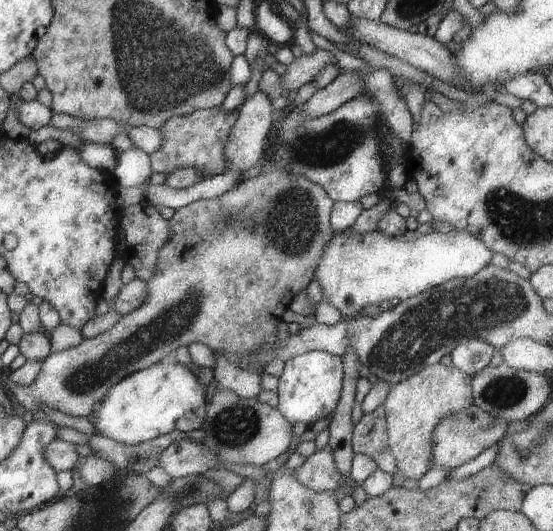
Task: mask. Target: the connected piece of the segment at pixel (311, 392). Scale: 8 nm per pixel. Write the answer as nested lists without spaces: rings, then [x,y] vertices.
[[[309,351],[287,359],[278,378],[276,409],[291,427],[309,428],[315,420],[326,418],[334,411],[340,399],[343,375],[342,360],[323,351]]]

